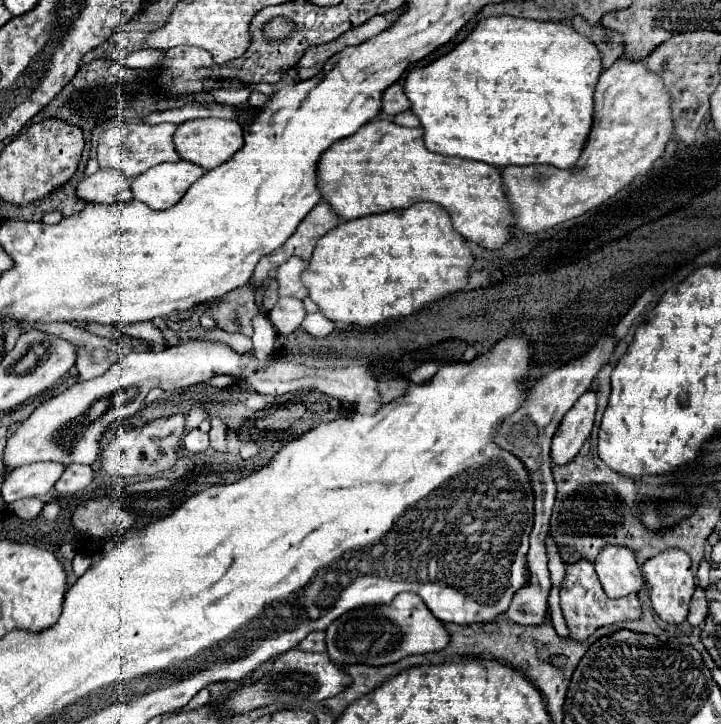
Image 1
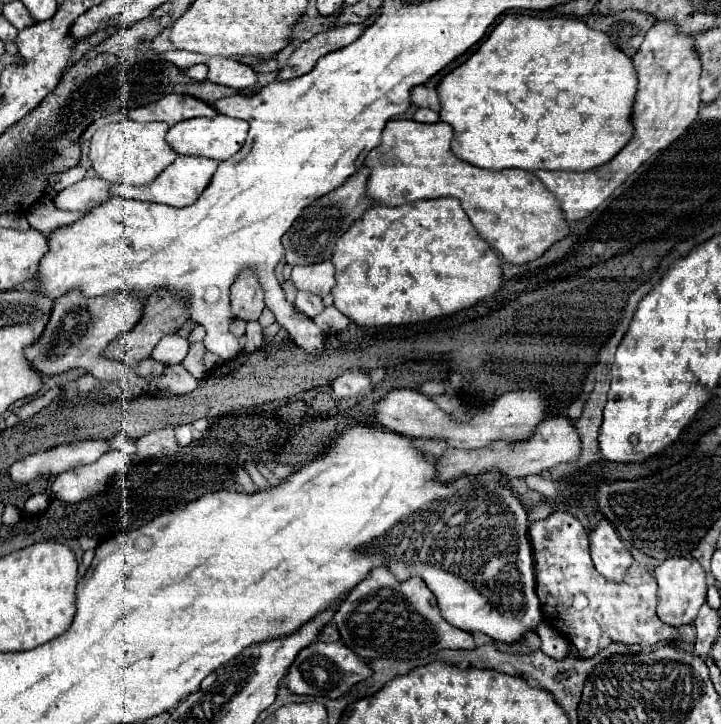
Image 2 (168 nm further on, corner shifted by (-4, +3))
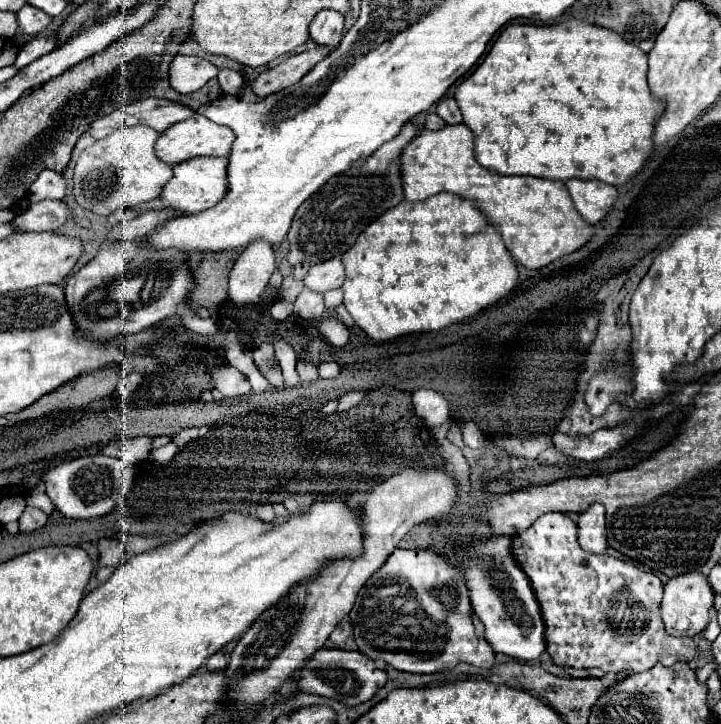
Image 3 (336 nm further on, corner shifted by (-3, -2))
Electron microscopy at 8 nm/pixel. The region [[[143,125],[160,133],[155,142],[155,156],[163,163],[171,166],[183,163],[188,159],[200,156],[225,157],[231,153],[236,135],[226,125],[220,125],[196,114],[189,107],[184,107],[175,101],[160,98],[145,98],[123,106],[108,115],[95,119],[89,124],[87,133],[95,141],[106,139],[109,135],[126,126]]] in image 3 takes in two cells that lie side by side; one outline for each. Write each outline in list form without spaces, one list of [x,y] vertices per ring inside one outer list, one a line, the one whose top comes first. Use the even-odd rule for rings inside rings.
[[[145,98],[123,106],[108,115],[95,119],[89,124],[87,133],[95,141],[106,139],[109,135],[126,126],[143,125],[158,133],[168,127],[195,115],[192,109],[175,101],[160,98]]]
[[[195,114],[189,119],[174,123],[167,130],[160,133],[157,142],[155,142],[155,156],[163,163],[171,166],[183,163],[188,159],[200,156],[225,157],[231,153],[232,145],[236,135],[226,125],[220,125],[203,117],[203,115]]]

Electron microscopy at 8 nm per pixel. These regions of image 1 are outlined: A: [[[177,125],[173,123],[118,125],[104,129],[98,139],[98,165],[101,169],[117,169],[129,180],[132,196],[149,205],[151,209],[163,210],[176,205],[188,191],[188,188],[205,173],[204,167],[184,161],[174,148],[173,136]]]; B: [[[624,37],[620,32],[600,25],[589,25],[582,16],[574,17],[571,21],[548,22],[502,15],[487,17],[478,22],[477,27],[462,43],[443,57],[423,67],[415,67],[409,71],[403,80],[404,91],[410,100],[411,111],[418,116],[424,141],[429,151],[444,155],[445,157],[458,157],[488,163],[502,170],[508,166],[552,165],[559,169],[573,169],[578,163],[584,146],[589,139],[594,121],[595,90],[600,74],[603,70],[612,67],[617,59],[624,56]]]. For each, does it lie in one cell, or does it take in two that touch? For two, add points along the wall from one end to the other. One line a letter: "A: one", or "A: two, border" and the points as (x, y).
A: two, border (180, 158), (174, 161), (159, 162), (129, 180)
B: two, border (568, 22), (597, 48), (601, 56), (603, 69)

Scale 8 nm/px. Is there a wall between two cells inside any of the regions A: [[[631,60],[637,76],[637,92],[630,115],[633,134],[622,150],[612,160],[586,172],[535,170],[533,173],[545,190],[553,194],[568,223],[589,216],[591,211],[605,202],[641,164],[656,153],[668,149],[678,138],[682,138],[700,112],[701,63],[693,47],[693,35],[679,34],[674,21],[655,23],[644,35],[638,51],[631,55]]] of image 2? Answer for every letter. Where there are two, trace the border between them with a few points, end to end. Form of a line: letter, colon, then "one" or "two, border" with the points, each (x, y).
A: one

